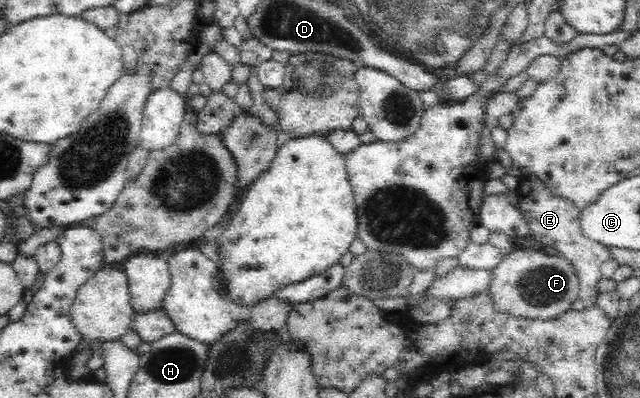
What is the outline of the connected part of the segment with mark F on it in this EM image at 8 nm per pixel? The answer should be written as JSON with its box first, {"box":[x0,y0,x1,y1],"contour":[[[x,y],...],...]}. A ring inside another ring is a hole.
{"box":[490,249,579,318],"contour":[[[513,249],[496,267],[496,276],[490,291],[500,310],[512,310],[514,314],[551,318],[564,313],[579,299],[579,274],[574,262],[557,254],[540,249]]]}

